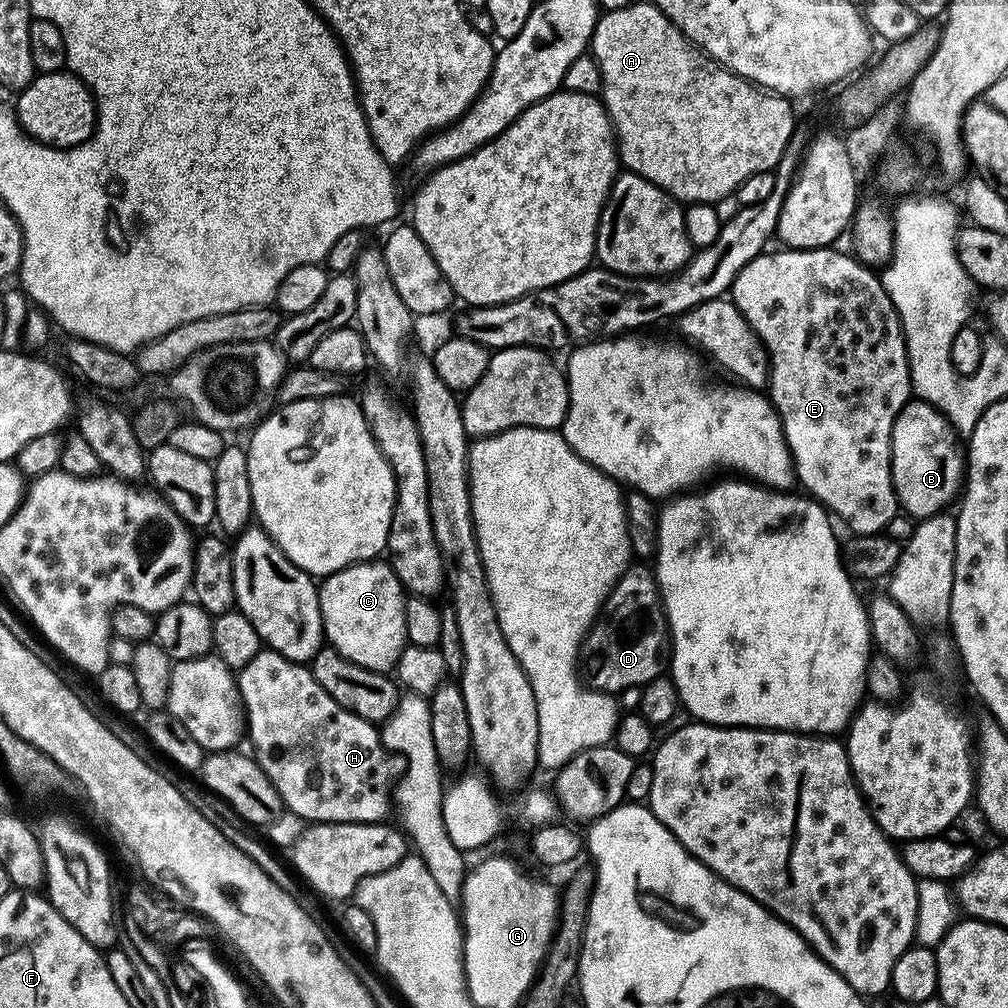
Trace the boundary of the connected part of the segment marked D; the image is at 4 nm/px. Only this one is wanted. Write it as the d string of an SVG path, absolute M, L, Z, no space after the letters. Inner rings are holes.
M632 566L620 577L620 581L613 586L612 593L604 602L595 624L588 630L578 657L578 668L582 673L582 680L587 687L609 694L623 693L625 688L639 689L650 683L655 676L661 675L660 647L665 647L669 639L670 629L668 617L664 614L664 606L660 598L660 585L656 583L656 574L648 566Z

